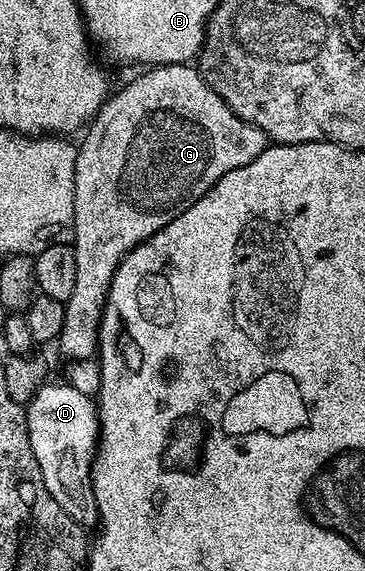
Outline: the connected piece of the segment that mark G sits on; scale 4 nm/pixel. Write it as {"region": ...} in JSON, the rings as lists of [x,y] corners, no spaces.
{"region":[[[191,63],[157,64],[141,72],[144,73],[134,77],[121,92],[116,93],[115,91],[104,101],[103,107],[96,113],[92,123],[87,125],[86,131],[83,133],[83,136],[85,135],[84,141],[79,141],[78,144],[76,165],[74,166],[74,234],[70,241],[74,250],[74,266],[78,266],[78,274],[76,274],[74,290],[70,293],[70,298],[64,301],[66,322],[62,322],[58,341],[61,354],[69,356],[69,361],[72,362],[91,360],[97,355],[100,347],[100,323],[108,301],[110,282],[114,278],[122,258],[126,258],[126,254],[130,254],[130,250],[134,250],[142,242],[146,242],[155,232],[162,230],[162,226],[174,222],[174,218],[178,218],[178,214],[182,214],[190,206],[194,206],[194,202],[198,202],[198,198],[202,198],[202,194],[206,194],[206,190],[215,186],[218,178],[230,174],[230,170],[238,170],[242,166],[254,162],[254,158],[258,158],[258,154],[262,154],[270,144],[265,132],[258,130],[258,126],[250,126],[250,122],[238,118],[238,114],[234,114],[234,110],[230,110],[230,106],[226,106],[226,102],[222,102],[220,95],[200,76],[199,67],[193,66]]]}

